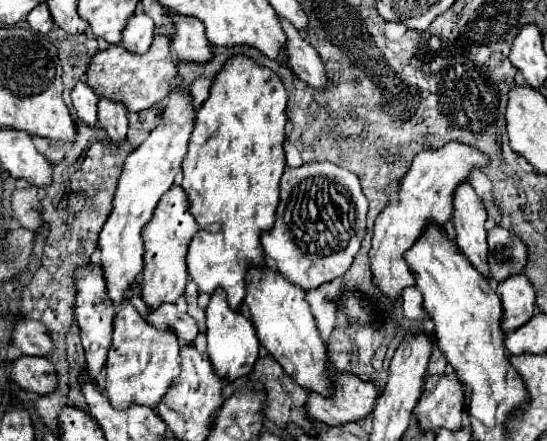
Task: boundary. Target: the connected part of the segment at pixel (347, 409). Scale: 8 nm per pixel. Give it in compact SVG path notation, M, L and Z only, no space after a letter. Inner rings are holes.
M330 371L334 393L324 397L320 393L308 393L306 413L322 423L340 425L348 421L360 421L372 413L376 403L376 387L370 381L360 379L350 371Z

